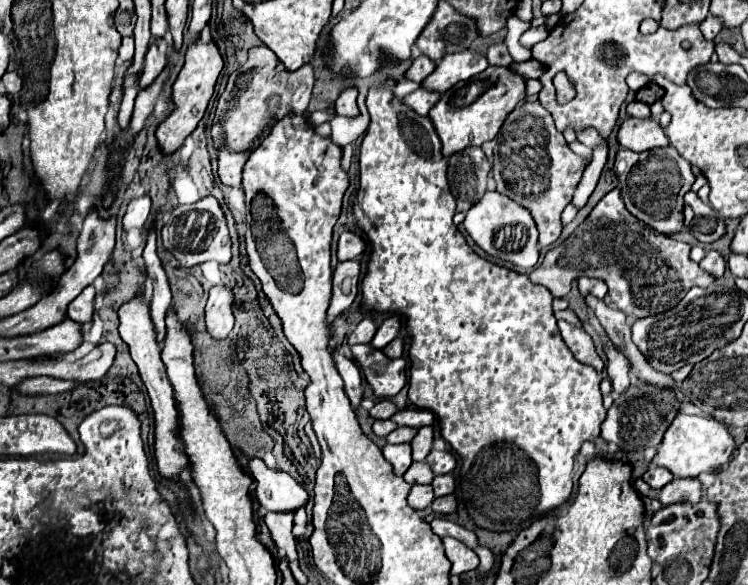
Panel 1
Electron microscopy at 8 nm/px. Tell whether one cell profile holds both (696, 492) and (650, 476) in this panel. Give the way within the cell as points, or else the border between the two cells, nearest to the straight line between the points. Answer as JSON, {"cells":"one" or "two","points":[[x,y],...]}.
{"cells":"two","points":[[657,492],[661,491],[667,484],[670,484],[675,478]]}

